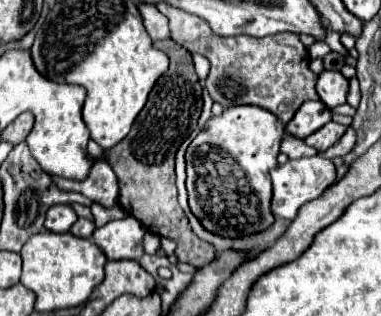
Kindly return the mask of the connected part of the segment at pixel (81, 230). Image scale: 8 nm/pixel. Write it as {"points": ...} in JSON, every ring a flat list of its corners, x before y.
{"points":[[79,218,73,226,71,226,71,234,73,236,79,236,79,238,91,238,95,230,95,224,91,220,85,220,85,218]]}

